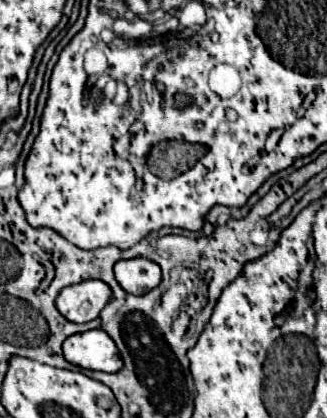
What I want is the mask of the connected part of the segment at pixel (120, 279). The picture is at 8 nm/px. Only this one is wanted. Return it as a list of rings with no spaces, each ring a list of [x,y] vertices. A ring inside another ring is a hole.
[[[137,257],[115,263],[117,283],[131,295],[143,295],[161,283],[161,269],[157,263]]]

